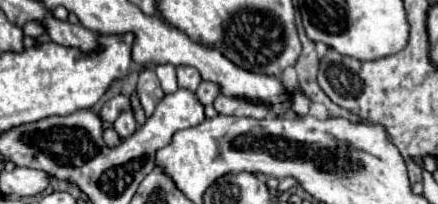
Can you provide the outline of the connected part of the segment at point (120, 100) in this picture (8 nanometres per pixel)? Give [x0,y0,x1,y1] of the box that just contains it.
[100,96,130,124]

